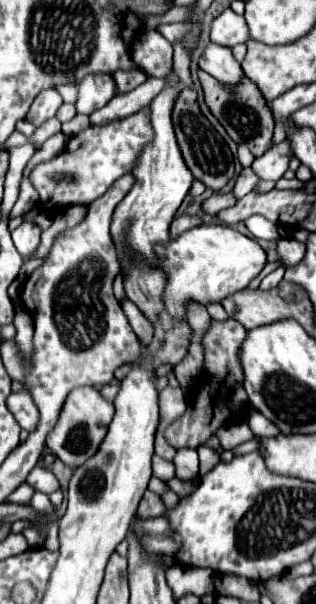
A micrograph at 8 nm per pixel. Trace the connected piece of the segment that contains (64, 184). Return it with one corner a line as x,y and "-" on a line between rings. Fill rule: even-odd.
146,109
130,117
110,121
106,125
90,125
72,137
66,149
48,163
40,163
32,169
30,181
40,193
42,209
70,207
70,205
90,205
96,197
102,197
110,185
122,175
130,173
142,145
150,141
150,121
146,121

